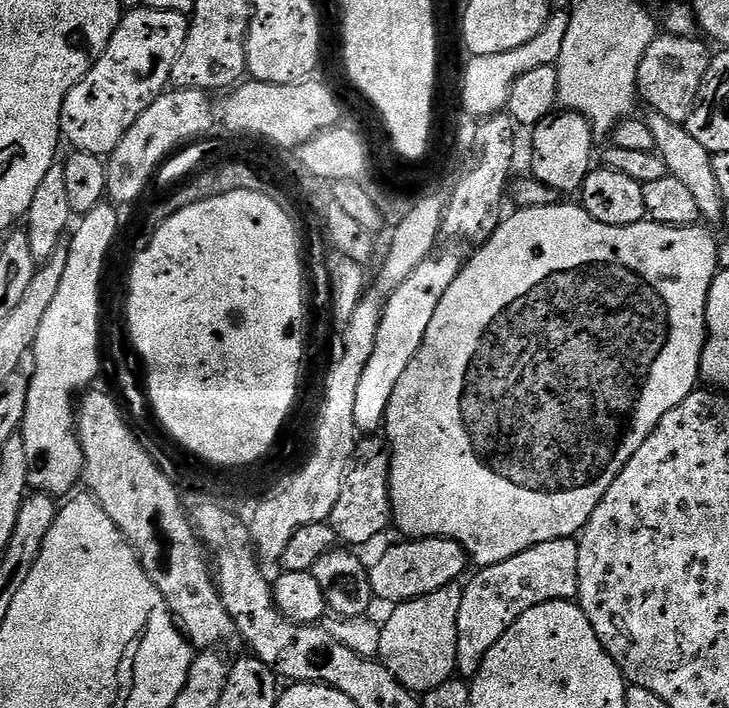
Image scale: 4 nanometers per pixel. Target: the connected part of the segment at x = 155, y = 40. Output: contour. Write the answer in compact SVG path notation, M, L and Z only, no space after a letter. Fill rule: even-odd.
M137 6L133 12L125 11L106 50L96 59L92 69L73 86L70 94L66 94L60 115L61 137L67 143L69 140L71 147L77 152L101 158L111 156L118 142L122 142L126 130L130 130L130 126L138 122L142 110L146 110L146 106L150 106L150 102L157 100L160 93L169 87L174 62L188 37L189 23L189 17L182 12L163 12L143 6Z

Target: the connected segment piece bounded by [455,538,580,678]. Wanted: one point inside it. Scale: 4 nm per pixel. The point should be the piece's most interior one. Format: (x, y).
(499, 595)

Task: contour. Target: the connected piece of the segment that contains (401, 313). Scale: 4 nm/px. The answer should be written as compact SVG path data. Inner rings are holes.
M452 248L446 249L445 252L437 251L422 261L406 278L406 282L398 286L388 297L383 306L380 324L377 326L370 362L366 362L366 370L362 370L362 379L358 382L358 395L354 402L357 433L376 434L383 429L384 416L388 413L394 386L398 386L398 378L406 374L410 362L414 362L414 358L420 353L420 347L426 338L426 330L434 318L434 310L438 310L442 294L450 290L450 282L458 278L460 269L465 263L465 257L463 255L460 257Z

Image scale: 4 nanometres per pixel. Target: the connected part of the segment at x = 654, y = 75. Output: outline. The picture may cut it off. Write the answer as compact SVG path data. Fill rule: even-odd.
M657 35L656 40L650 42L646 54L642 54L642 62L638 66L636 90L639 99L643 103L645 100L651 111L662 114L662 118L670 118L670 122L681 126L687 125L696 105L702 78L706 78L706 70L712 61L713 53L708 52L707 46L696 36Z

